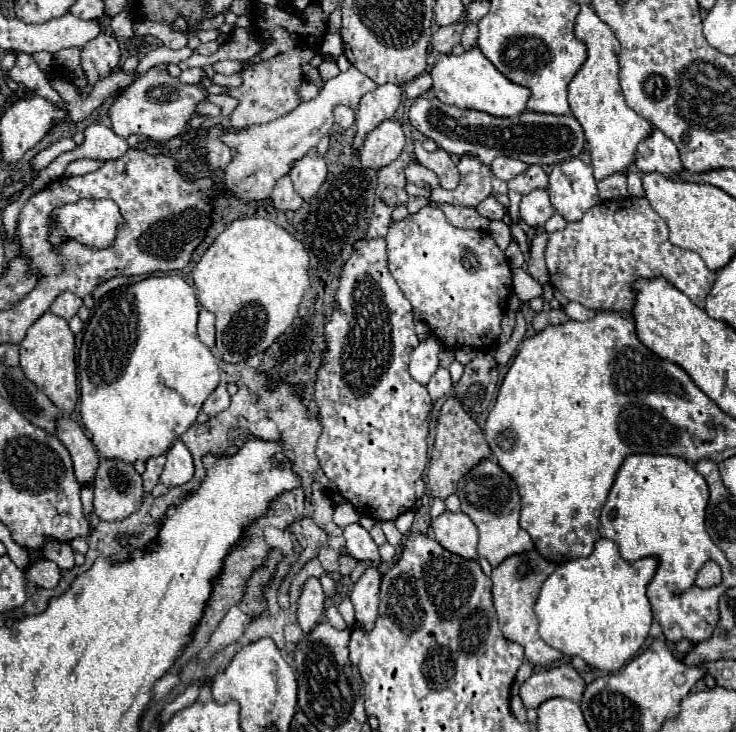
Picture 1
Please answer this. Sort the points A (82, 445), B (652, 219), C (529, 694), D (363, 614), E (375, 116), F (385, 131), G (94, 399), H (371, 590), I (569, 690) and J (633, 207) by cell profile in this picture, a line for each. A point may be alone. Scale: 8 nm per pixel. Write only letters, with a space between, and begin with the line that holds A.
A
B J
C I
D H
E
F
G

